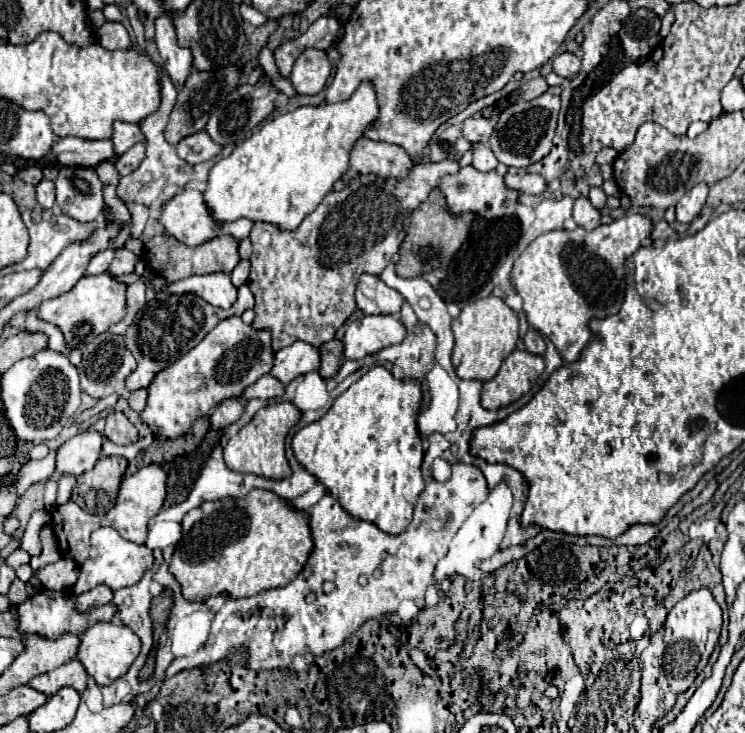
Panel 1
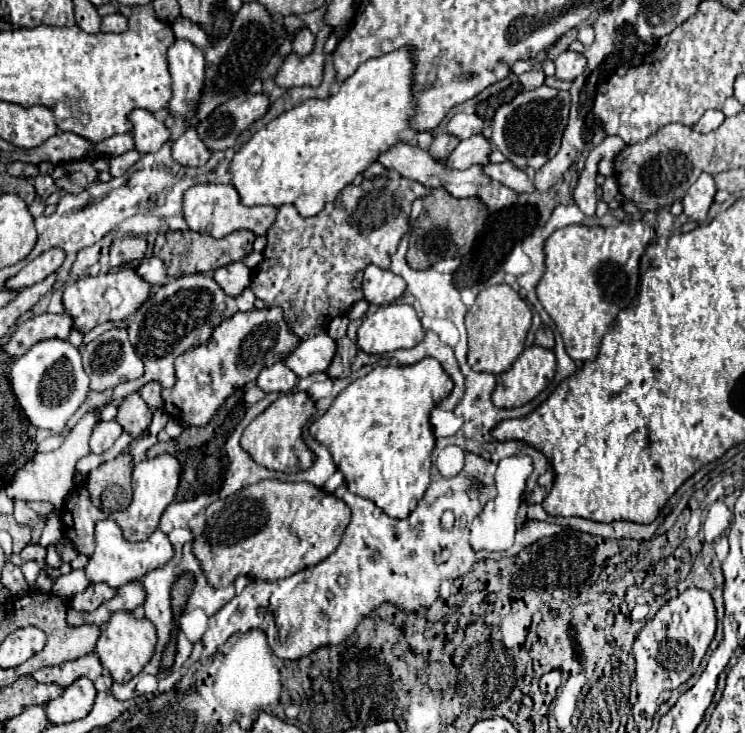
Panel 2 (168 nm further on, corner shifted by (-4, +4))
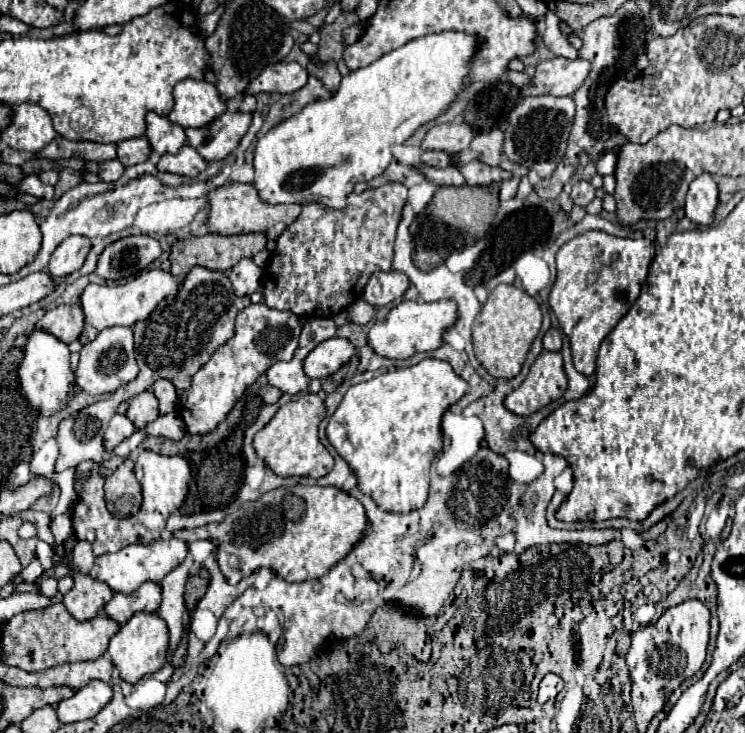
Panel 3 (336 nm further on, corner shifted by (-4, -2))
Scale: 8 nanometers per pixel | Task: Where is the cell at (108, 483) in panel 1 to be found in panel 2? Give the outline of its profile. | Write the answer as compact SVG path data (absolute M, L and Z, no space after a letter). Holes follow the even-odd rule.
M120 454L112 462L104 462L94 472L90 472L86 480L86 490L92 504L104 512L118 512L128 508L132 500L132 468L132 456Z

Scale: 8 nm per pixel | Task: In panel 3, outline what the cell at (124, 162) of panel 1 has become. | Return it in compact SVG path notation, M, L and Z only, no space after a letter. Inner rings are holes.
M118 160L100 162L98 168L100 168L98 178L100 178L102 182L116 182L116 180L122 176L122 172L124 172L124 166L122 166Z

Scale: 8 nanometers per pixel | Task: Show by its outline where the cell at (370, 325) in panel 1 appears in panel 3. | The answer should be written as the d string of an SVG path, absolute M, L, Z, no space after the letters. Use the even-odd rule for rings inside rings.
M402 300L394 306L386 318L376 320L370 328L368 344L376 354L384 358L410 358L416 352L430 352L444 346L444 332L454 326L458 320L458 306L454 300L438 300L438 302L418 302L418 300Z

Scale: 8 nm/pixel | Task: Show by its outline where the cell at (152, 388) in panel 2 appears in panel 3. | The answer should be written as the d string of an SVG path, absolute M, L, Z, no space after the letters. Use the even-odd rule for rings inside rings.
M160 378L160 380L154 382L154 386L152 386L150 390L156 394L156 398L158 398L158 402L160 402L160 412L162 412L162 414L168 414L168 412L174 412L174 410L176 410L178 392L176 392L176 388L172 386L172 382Z

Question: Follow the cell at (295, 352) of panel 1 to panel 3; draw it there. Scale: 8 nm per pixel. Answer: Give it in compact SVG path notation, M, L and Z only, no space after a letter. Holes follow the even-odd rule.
M330 338L308 354L304 360L304 372L308 378L326 378L340 370L354 354L356 348L348 338Z

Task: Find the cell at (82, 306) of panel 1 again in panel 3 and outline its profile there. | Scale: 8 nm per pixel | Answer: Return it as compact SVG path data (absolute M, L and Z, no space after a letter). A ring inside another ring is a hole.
M146 268L134 280L128 280L124 284L116 284L116 282L88 284L82 298L80 298L82 310L86 314L86 324L84 324L84 332L80 336L80 342L82 344L92 342L104 328L110 328L116 324L134 326L136 322L148 318L160 300L178 292L180 284L182 284L182 278L172 276L170 272L164 272L160 268Z

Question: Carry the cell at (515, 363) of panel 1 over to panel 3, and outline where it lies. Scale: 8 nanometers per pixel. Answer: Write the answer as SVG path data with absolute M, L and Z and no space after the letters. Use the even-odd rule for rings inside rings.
M542 352L532 364L526 380L520 388L512 390L504 400L504 406L518 414L530 416L548 402L560 398L568 388L564 362L560 352Z

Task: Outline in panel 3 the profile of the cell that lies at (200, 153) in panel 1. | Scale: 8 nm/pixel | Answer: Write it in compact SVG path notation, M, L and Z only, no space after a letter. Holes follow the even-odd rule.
M184 144L178 154L162 154L156 168L158 172L172 172L196 178L206 168L206 160L190 144Z

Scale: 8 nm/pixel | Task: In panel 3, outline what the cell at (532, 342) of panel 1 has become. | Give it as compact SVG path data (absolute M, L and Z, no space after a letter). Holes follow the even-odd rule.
M550 328L542 342L544 342L544 350L554 350L556 352L556 350L562 348L562 336L560 336L560 332L556 328Z

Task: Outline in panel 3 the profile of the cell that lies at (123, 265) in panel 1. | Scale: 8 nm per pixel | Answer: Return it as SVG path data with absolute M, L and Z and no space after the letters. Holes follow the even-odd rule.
M128 236L104 248L98 258L96 274L104 280L134 278L162 254L160 242L152 236Z

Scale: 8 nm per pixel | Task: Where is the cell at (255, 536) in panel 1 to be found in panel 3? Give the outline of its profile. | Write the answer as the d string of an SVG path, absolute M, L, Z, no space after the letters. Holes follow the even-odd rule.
M300 484L276 488L228 514L220 524L206 526L208 538L218 544L220 570L232 584L238 584L258 568L272 568L286 582L320 578L342 562L368 530L366 510L354 496L336 486Z

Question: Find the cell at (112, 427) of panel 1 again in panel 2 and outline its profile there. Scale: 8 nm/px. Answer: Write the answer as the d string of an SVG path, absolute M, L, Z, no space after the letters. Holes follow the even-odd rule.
M134 392L134 394L130 394L130 396L126 396L122 400L122 404L118 406L116 422L132 438L138 438L138 436L142 436L146 432L148 424L152 422L152 414L150 414L148 406L144 404L144 400L140 398L138 392Z

